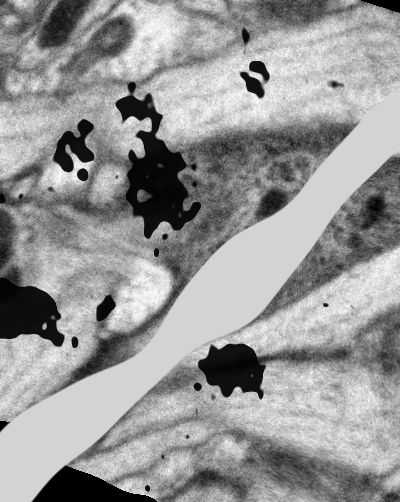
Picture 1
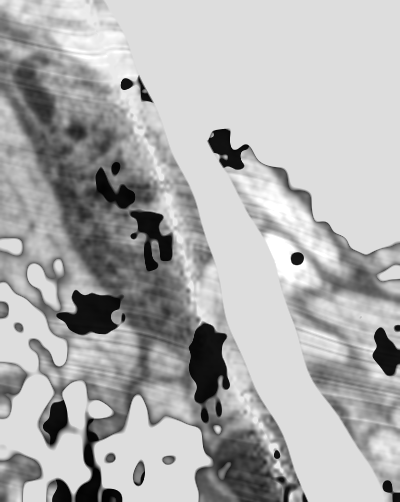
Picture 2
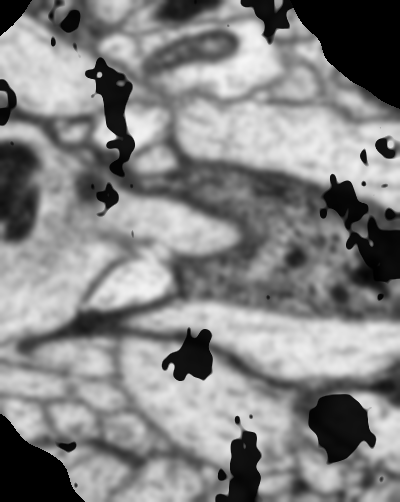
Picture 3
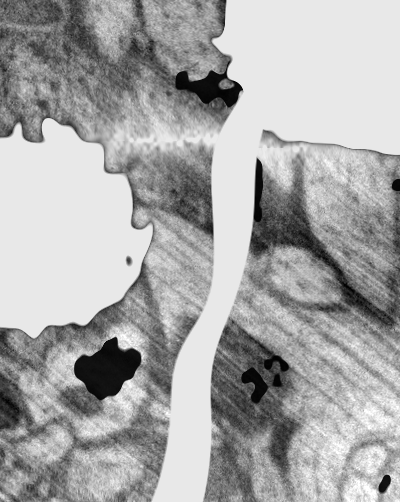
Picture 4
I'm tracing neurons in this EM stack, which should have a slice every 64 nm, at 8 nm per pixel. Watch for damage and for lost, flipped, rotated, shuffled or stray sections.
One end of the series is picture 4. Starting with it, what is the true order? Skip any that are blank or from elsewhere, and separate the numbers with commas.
4, 3, 1, 2

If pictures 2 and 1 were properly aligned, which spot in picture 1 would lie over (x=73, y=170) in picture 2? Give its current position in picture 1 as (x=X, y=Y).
(x=315, y=158)

